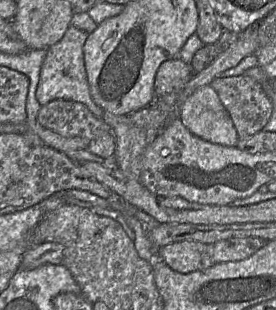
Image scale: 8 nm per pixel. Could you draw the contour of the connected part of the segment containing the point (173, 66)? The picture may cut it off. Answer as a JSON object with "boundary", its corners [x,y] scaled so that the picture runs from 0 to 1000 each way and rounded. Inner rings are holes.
{"boundary":[[[656,187],[612,190],[580,206],[558,255],[562,316],[630,290],[656,290],[696,245],[696,223]]]}

